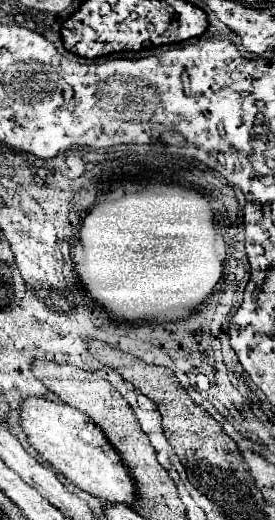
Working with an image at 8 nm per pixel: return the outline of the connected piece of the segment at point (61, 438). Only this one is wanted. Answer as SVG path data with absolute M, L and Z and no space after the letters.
M30 396L20 404L18 422L32 444L32 448L44 458L44 462L52 464L64 478L68 478L74 486L84 492L106 500L106 502L124 502L132 504L136 496L136 484L128 472L128 468L120 462L120 456L108 444L106 436L88 420L86 414L70 408L64 402L52 402L40 396Z

